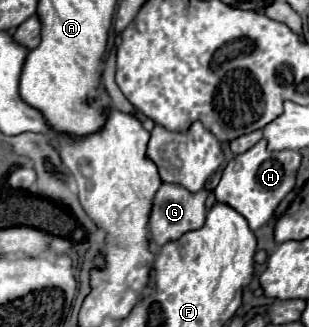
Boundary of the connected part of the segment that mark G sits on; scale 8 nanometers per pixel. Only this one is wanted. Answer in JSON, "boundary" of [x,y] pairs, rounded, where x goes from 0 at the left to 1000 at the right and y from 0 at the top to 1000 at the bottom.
{"boundary":[[[521,560],[515,584],[495,602],[495,633],[482,651],[482,719],[489,731],[521,755],[560,731],[579,731],[592,713],[625,706],[657,694],[663,682],[663,609],[670,609],[663,578],[618,590],[605,584],[592,566],[566,566],[566,560]]]}

